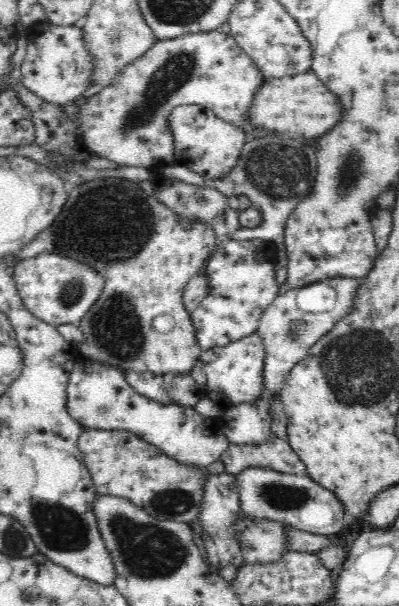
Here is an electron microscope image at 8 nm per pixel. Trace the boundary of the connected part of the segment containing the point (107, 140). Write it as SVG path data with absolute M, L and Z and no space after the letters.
M213 30L198 34L182 35L175 39L158 40L139 59L128 64L114 80L114 84L102 88L80 106L79 130L82 142L96 156L108 158L118 165L144 166L155 169L156 166L174 165L175 156L173 134L169 125L178 106L198 104L214 111L216 116L244 129L248 140L271 135L265 128L254 128L249 122L248 109L252 104L256 88L263 83L264 76L255 62L240 48L230 34Z

